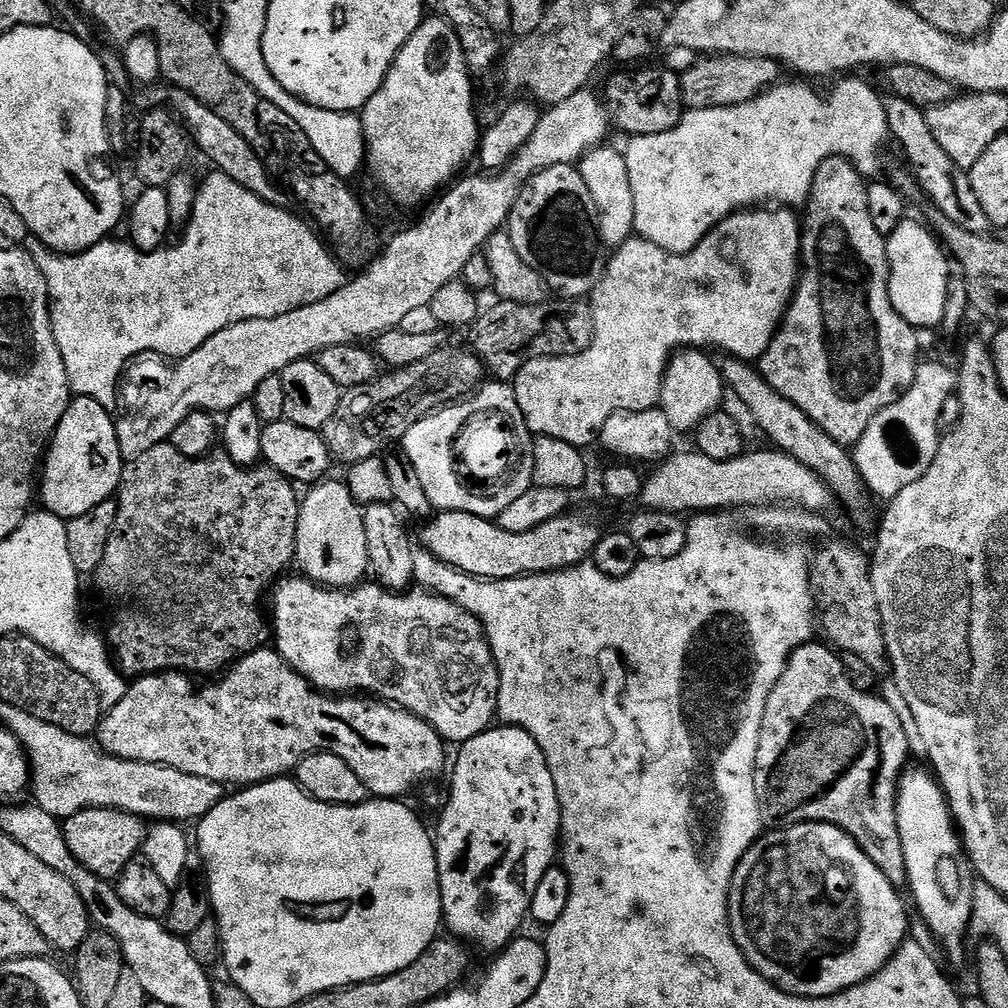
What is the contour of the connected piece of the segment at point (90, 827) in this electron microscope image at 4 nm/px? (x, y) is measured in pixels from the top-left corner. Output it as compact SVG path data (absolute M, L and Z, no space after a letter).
M87 808L63 821L62 825L70 854L74 854L74 858L86 870L109 882L115 881L122 874L122 870L126 870L129 862L141 855L144 846L145 821L141 817L113 808Z

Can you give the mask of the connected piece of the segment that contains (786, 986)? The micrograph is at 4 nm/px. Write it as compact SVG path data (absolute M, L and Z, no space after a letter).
M795 824L793 828L772 830L761 835L734 870L734 878L728 895L728 925L732 928L734 942L742 950L746 962L750 962L752 969L762 974L762 978L769 980L775 988L789 992L791 996L805 998L833 996L878 975L899 952L905 940L909 939L910 915L908 916L907 910L904 909L904 900L900 895L897 888L888 881L886 874L882 874L882 870L878 870L878 866L870 862L870 858L856 845L854 838L850 838L843 830L832 824Z

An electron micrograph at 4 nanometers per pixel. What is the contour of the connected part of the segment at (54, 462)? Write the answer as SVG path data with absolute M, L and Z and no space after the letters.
M76 396L70 402L66 414L62 414L62 422L58 422L52 441L48 443L48 450L44 453L42 471L38 476L38 500L39 503L40 500L44 503L41 504L43 511L54 514L65 522L82 518L86 510L94 510L94 506L102 506L102 502L115 497L124 465L125 461L120 459L120 451L116 445L113 413L98 406L94 398Z

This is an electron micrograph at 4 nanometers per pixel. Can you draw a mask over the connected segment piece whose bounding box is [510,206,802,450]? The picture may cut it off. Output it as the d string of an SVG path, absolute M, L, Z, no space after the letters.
M783 206L773 207L771 210L741 210L733 212L725 218L716 228L711 228L702 238L697 248L681 252L667 252L662 246L654 246L654 242L633 238L626 241L622 247L611 253L608 268L604 276L596 283L590 293L590 307L592 309L592 340L588 347L581 350L576 356L536 356L533 360L527 360L518 370L515 380L510 387L516 395L518 410L522 410L522 418L533 437L545 436L546 438L558 438L562 442L570 442L570 446L584 450L587 444L595 445L600 439L602 426L606 426L606 418L615 412L637 412L659 405L660 391L664 381L664 371L668 368L668 362L676 355L677 351L685 346L701 350L713 350L717 348L725 352L725 357L745 362L759 361L764 351L770 346L772 339L780 328L780 322L784 319L792 297L796 291L798 277L802 271L802 220L795 211Z

